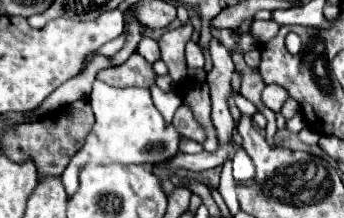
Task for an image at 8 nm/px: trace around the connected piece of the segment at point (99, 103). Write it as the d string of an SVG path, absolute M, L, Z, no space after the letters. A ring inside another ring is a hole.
M96 80L88 100L94 110L96 122L94 122L94 128L88 134L82 150L78 150L72 156L70 164L66 166L66 170L62 174L62 182L64 182L68 196L72 196L76 192L78 172L90 160L158 166L158 164L172 160L178 154L180 134L156 110L148 88L116 88L116 86L108 86L108 84L102 84L100 80Z

